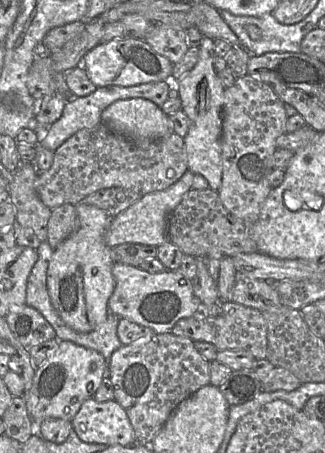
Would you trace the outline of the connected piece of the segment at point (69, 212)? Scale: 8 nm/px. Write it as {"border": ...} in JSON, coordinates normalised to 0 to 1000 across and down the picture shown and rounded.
{"border":[[[203,448],[157,464],[148,488],[148,525],[154,543],[169,550],[243,503],[234,455]]]}

